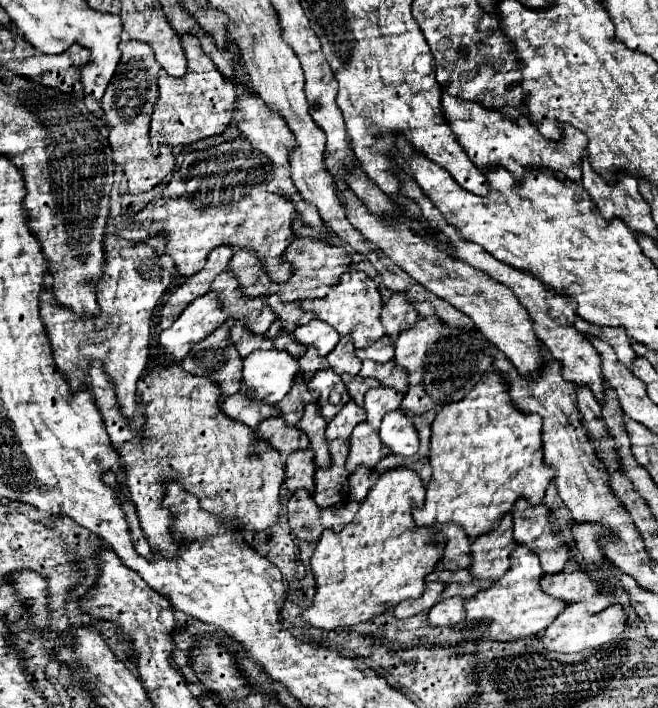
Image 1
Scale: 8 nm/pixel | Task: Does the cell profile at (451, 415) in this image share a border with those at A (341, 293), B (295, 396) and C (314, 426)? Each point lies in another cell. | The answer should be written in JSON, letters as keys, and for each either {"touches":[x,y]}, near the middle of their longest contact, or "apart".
{"A":"apart","B":"apart","C":"apart"}

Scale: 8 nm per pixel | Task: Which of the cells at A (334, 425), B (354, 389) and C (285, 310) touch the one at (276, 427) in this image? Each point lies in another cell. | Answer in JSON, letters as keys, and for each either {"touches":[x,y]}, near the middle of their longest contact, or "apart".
{"A":"apart","B":"apart","C":"apart"}

